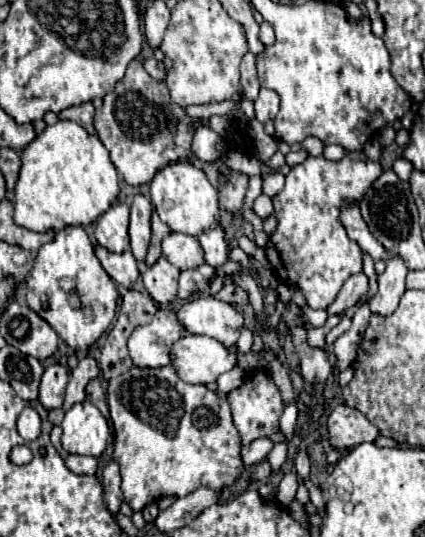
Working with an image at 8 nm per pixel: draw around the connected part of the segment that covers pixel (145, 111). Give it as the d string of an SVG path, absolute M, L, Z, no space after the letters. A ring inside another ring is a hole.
M132 60L126 76L116 84L112 94L104 96L104 104L96 110L94 128L102 144L108 148L112 164L130 186L148 184L158 168L178 160L196 160L192 152L192 138L198 126L206 126L208 118L192 118L184 108L170 100L164 80L154 80L142 68L140 60ZM162 114L162 132L160 120Z

